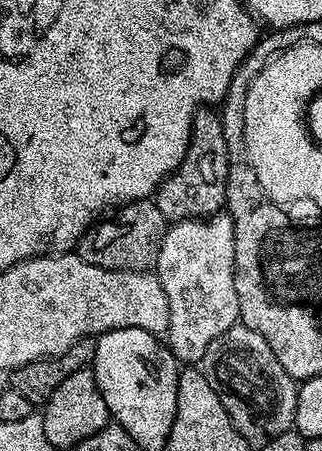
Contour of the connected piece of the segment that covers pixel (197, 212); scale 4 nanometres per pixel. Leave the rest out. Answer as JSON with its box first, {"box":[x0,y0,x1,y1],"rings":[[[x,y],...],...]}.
{"box":[154,107,228,221],"rings":[[[212,107],[197,108],[186,155],[175,171],[157,187],[154,200],[165,221],[199,221],[225,208],[228,199],[228,151],[224,122]]]}

